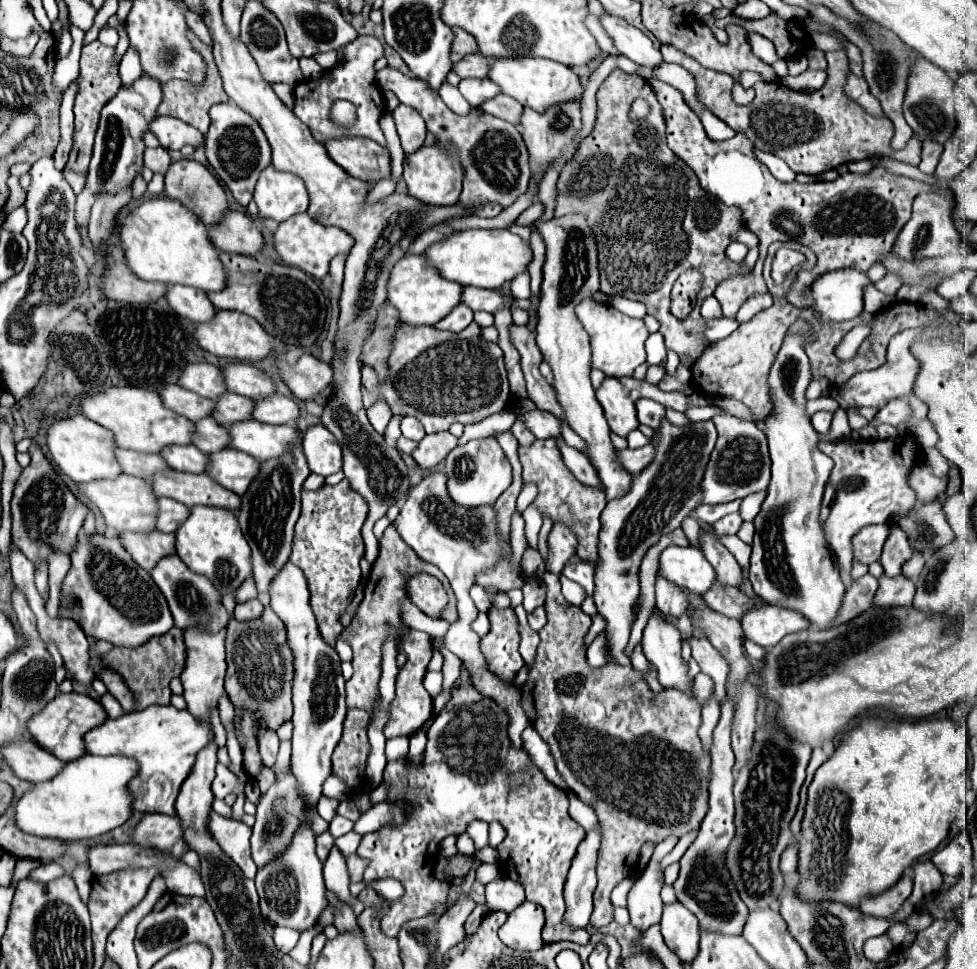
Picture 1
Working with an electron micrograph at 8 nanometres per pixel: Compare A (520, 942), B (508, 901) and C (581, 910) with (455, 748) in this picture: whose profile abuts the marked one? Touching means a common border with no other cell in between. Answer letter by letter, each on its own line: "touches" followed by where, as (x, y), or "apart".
A: touches (543, 915)
B: touches (517, 881)
C: touches (564, 885)

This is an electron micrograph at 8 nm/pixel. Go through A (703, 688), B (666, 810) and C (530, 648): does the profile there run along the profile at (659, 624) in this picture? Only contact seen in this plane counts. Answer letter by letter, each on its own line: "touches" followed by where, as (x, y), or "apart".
A: touches (694, 688)
B: touches (681, 692)
C: apart

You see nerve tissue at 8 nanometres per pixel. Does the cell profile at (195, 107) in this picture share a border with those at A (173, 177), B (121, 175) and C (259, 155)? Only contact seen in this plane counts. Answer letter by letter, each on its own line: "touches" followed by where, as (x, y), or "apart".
A: apart
B: touches (161, 99)
C: touches (209, 114)

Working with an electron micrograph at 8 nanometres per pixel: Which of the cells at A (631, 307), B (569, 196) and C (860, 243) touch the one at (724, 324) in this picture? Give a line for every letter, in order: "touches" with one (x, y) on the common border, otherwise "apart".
A: apart
B: touches (702, 332)
C: touches (728, 317)

